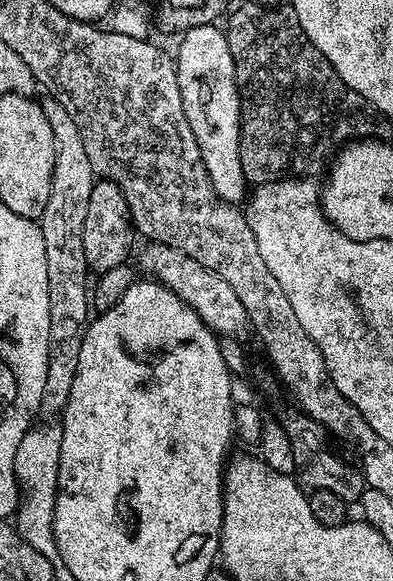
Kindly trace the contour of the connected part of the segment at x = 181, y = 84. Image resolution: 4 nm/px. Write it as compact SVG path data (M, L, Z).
M207 23L183 32L179 36L180 48L174 51L174 58L178 73L178 89L182 93L182 109L198 141L198 149L206 165L210 185L214 185L214 193L218 193L218 197L222 197L227 203L240 205L245 202L250 191L248 178L242 171L242 153L240 152L240 90L236 84L234 57L230 57L227 34L221 28L219 31L218 28L219 26Z

